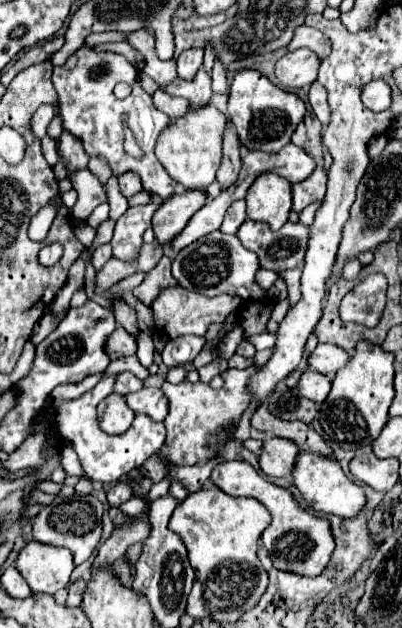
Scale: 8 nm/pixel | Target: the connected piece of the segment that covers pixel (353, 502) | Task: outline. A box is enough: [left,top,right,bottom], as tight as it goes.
[291,452,365,518]

